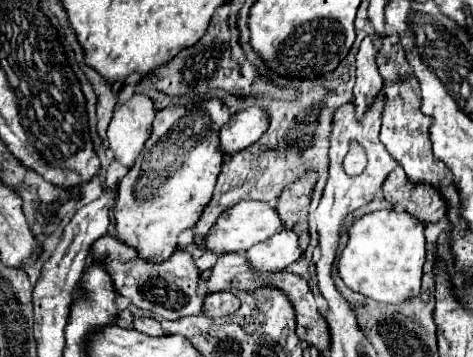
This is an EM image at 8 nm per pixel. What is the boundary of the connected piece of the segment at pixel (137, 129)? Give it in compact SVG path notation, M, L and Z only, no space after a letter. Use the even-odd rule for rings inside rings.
M134 94L126 104L116 106L108 128L108 142L114 158L122 166L134 166L140 150L152 134L154 116L156 106L146 94Z

